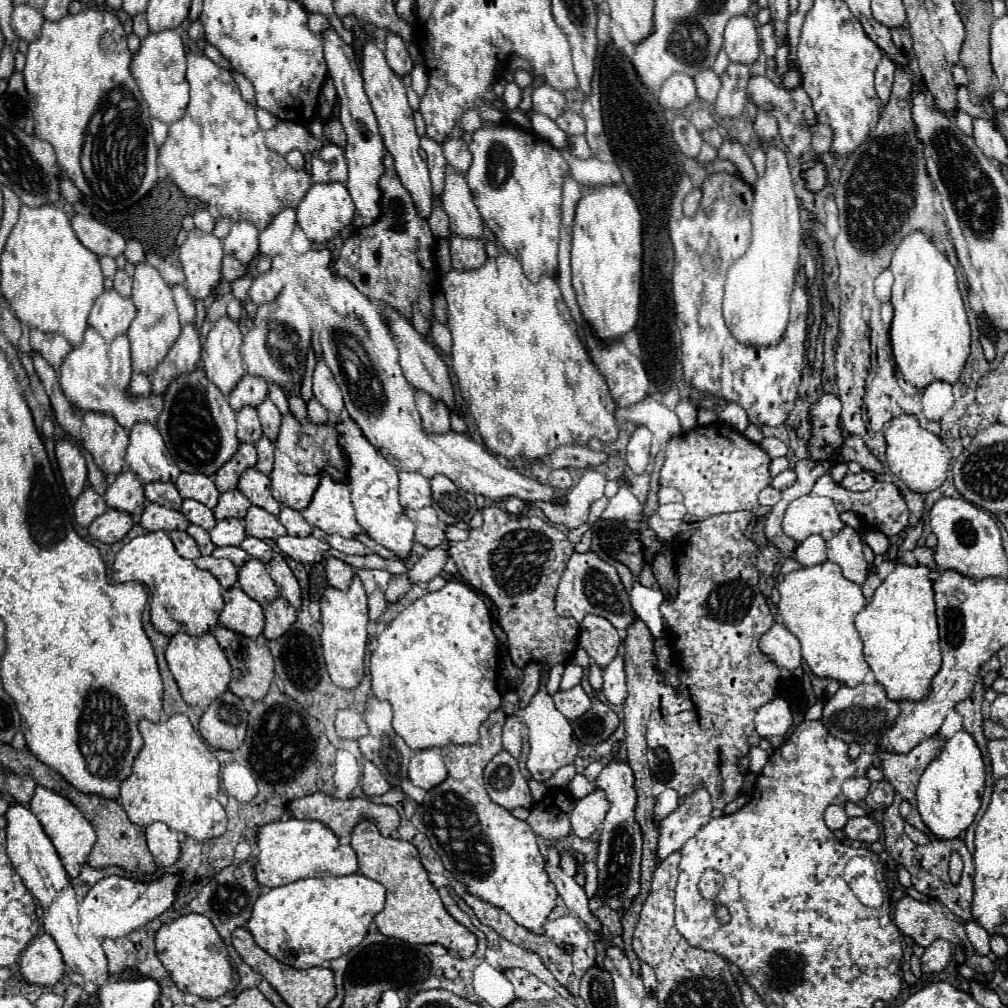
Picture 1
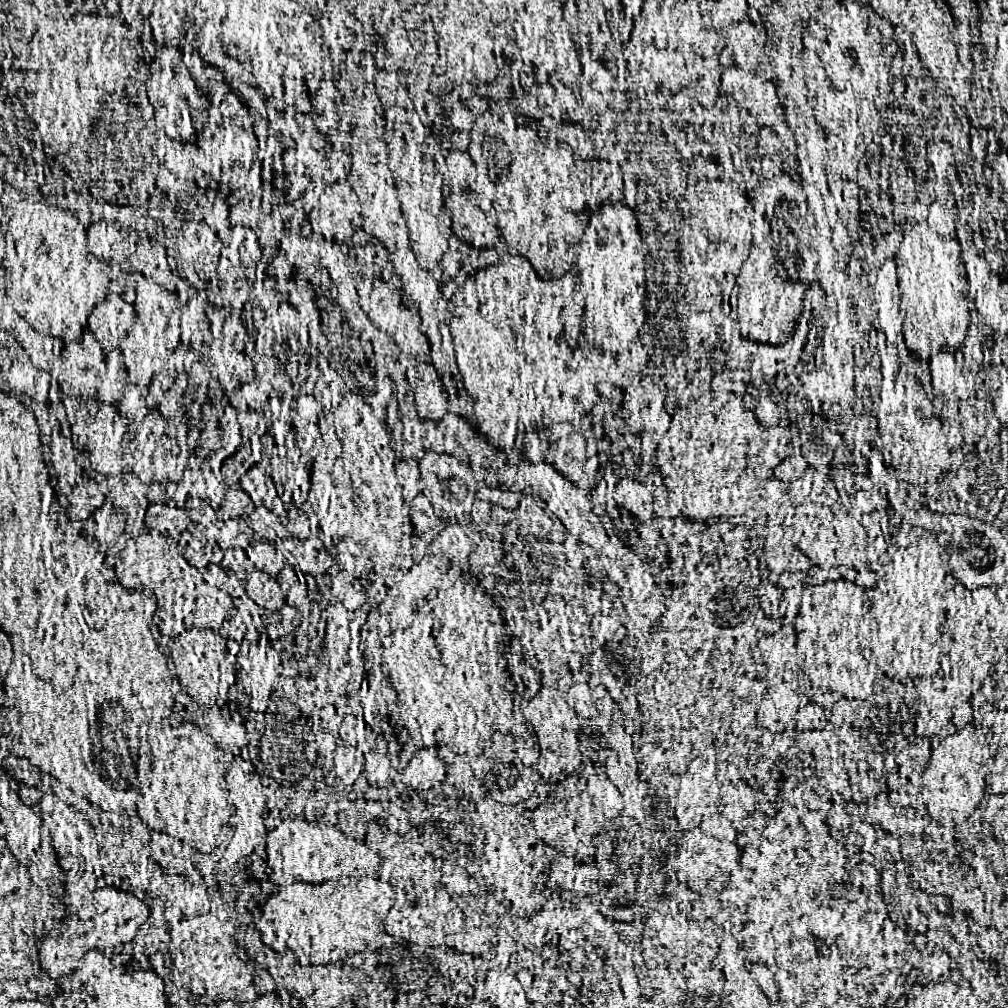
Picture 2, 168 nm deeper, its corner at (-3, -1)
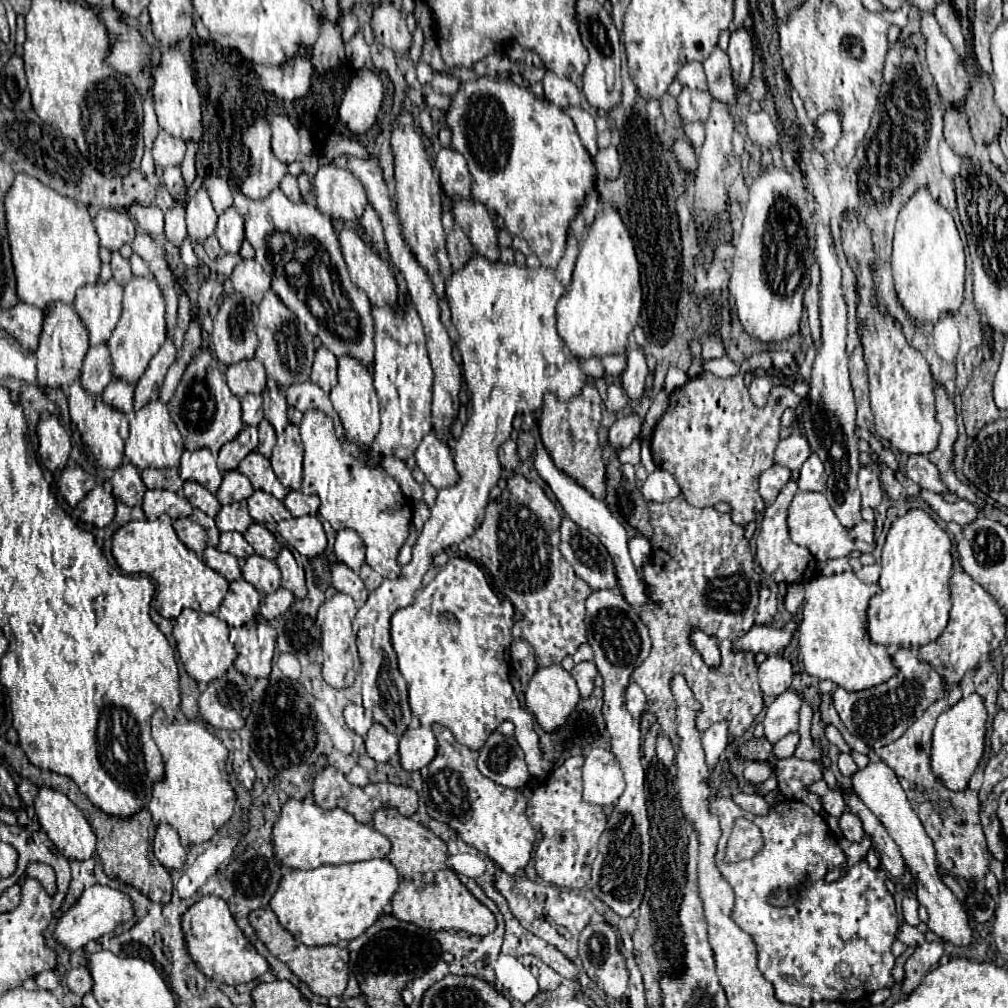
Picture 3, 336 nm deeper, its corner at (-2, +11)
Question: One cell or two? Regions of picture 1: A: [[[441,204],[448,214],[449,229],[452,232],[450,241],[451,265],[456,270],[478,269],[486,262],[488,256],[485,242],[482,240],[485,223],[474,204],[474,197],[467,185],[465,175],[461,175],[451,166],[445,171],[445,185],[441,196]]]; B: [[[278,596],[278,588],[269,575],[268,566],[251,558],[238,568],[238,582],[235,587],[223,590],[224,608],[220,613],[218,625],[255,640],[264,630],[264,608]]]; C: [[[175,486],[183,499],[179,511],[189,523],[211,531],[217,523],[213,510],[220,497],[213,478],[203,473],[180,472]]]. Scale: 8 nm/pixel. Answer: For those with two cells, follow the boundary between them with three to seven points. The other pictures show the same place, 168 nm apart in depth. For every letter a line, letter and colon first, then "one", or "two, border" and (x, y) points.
A: two, border (452, 236), (456, 234), (466, 238), (481, 238)
B: two, border (238, 583), (250, 596), (263, 609)
C: two, border (183, 500), (185, 498), (193, 498), (212, 510)

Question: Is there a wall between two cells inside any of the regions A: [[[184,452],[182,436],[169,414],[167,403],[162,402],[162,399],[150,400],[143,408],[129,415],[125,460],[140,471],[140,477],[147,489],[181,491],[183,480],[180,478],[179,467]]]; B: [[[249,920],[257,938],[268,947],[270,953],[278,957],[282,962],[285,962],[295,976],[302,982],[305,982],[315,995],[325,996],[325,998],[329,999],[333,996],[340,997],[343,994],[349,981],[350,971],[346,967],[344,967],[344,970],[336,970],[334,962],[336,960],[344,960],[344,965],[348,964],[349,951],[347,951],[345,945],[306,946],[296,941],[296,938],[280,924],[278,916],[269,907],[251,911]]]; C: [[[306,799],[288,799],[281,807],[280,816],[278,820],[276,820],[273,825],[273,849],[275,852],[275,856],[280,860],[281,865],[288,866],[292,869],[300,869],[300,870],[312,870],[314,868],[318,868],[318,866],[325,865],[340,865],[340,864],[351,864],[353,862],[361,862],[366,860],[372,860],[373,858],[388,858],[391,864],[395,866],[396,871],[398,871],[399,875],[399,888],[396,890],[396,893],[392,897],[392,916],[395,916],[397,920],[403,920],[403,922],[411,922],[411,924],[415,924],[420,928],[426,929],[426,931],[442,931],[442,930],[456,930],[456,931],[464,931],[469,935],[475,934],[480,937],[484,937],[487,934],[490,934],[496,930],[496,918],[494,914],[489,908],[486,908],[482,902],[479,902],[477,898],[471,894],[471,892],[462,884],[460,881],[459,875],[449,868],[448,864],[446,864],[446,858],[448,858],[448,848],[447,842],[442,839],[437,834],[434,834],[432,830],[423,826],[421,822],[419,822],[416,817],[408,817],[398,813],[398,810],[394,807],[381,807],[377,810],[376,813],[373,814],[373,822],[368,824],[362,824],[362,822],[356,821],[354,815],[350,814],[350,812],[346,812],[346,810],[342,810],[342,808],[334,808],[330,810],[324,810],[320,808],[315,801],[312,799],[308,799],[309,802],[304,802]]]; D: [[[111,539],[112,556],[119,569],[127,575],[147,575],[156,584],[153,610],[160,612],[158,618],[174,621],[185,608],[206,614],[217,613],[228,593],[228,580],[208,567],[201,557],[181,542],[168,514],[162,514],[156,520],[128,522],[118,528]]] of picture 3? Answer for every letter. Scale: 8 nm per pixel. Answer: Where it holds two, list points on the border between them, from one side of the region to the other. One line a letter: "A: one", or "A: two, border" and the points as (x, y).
A: two, border (178, 469), (175, 467), (156, 468), (148, 466), (140, 471)
B: one
C: two, border (370, 824), (389, 839), (391, 847), (387, 856)
D: one

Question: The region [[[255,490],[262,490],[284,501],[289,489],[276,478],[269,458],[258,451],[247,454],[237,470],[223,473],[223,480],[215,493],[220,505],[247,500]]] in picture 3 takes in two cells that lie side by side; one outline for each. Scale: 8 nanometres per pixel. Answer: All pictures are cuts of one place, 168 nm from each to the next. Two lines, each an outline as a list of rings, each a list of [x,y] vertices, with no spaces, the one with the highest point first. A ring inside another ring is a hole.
[[[258,451],[250,452],[240,461],[238,472],[250,480],[255,490],[268,492],[277,500],[284,501],[288,494],[289,489],[276,478],[269,458],[262,456]]]
[[[237,469],[223,473],[223,480],[215,495],[220,505],[226,505],[247,500],[254,491],[250,480]]]

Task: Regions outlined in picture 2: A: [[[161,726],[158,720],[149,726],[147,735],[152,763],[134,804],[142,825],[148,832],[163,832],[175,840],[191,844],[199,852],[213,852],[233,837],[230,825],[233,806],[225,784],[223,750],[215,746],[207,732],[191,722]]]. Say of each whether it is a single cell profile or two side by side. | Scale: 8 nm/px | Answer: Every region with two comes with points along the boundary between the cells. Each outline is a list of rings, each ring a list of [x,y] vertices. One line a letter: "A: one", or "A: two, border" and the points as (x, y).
A: one

